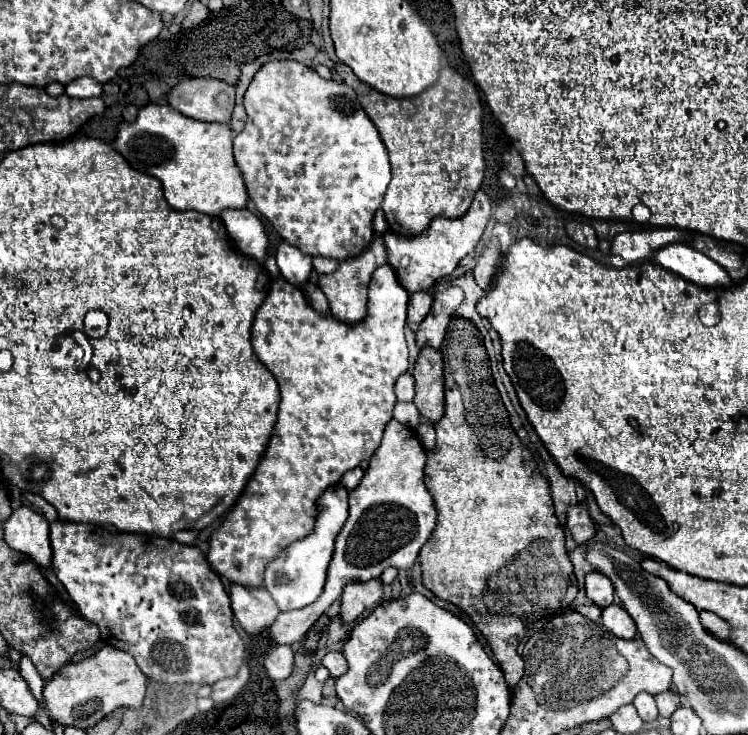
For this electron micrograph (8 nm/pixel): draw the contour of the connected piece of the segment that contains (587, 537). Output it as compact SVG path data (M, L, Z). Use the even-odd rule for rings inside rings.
M585 504L569 508L569 512L567 512L567 528L571 530L577 546L585 546L597 534L597 528L595 528Z

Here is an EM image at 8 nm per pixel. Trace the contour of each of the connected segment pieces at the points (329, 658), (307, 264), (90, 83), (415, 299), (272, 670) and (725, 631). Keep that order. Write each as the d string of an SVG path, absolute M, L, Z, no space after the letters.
M327 652L323 656L321 664L329 668L329 672L331 672L333 678L339 678L347 670L347 662L345 662L345 656L341 652Z
M281 242L279 248L277 248L275 258L277 258L277 266L281 270L281 276L287 282L291 282L299 288L303 288L307 284L307 280L311 276L311 270L313 270L311 256L299 252L297 248L293 248L287 242Z
M79 78L65 86L65 94L75 98L93 98L93 96L101 96L101 92L103 92L101 84L91 78Z
M415 292L409 298L409 310L407 310L407 320L409 320L409 328L417 330L421 320L427 316L427 312L431 310L431 300L435 300L435 296L431 292Z
M277 646L265 656L265 670L271 680L285 680L293 672L293 648Z
M701 612L701 624L719 640L731 640L731 626L721 616L715 616L713 612Z

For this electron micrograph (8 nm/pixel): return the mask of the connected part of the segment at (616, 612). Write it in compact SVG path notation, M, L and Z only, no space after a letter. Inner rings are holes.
M611 604L611 606L603 608L601 622L611 634L615 634L619 638L625 638L625 640L631 640L635 636L635 632L637 632L633 618L617 604Z

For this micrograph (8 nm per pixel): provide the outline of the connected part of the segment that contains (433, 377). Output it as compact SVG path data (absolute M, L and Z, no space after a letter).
M429 346L423 348L413 366L413 378L415 378L413 404L427 422L437 424L445 414L445 384L441 354Z

